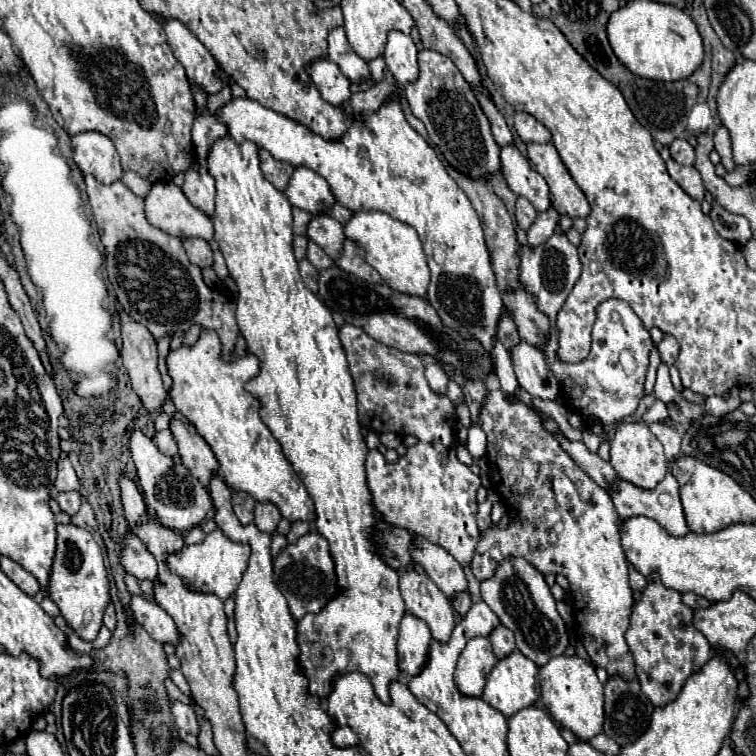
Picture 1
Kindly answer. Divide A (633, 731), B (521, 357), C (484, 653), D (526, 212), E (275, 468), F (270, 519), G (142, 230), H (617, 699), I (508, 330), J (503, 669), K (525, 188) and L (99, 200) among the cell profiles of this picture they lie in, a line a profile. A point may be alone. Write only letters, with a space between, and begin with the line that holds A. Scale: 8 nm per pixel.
A H
B
C
D
E
F
G L
I
J
K

